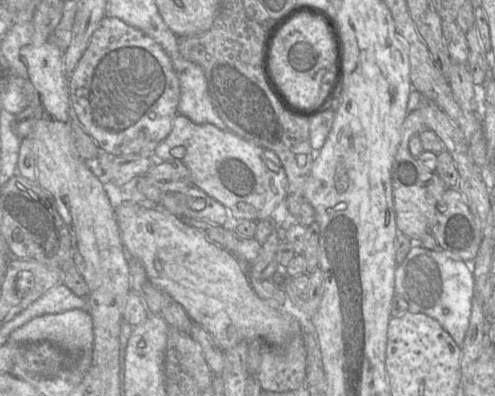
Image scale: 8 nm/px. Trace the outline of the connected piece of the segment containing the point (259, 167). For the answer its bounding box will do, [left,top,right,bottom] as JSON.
[153,113,288,222]

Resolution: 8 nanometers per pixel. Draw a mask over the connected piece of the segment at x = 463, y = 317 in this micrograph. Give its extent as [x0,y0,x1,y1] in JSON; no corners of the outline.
[395,240,475,347]

